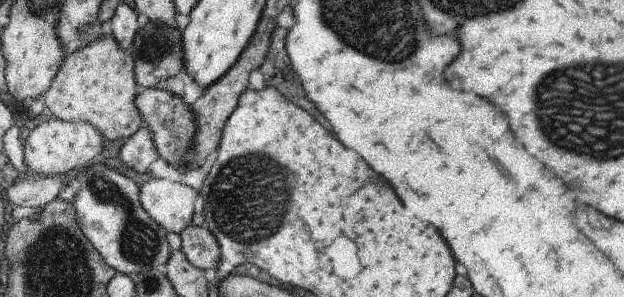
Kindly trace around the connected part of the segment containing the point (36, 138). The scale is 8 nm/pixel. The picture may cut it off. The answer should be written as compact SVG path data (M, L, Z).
M50 120L40 124L30 132L24 142L24 164L28 168L26 176L66 176L80 168L86 168L92 160L100 158L104 134L90 122L62 122Z

